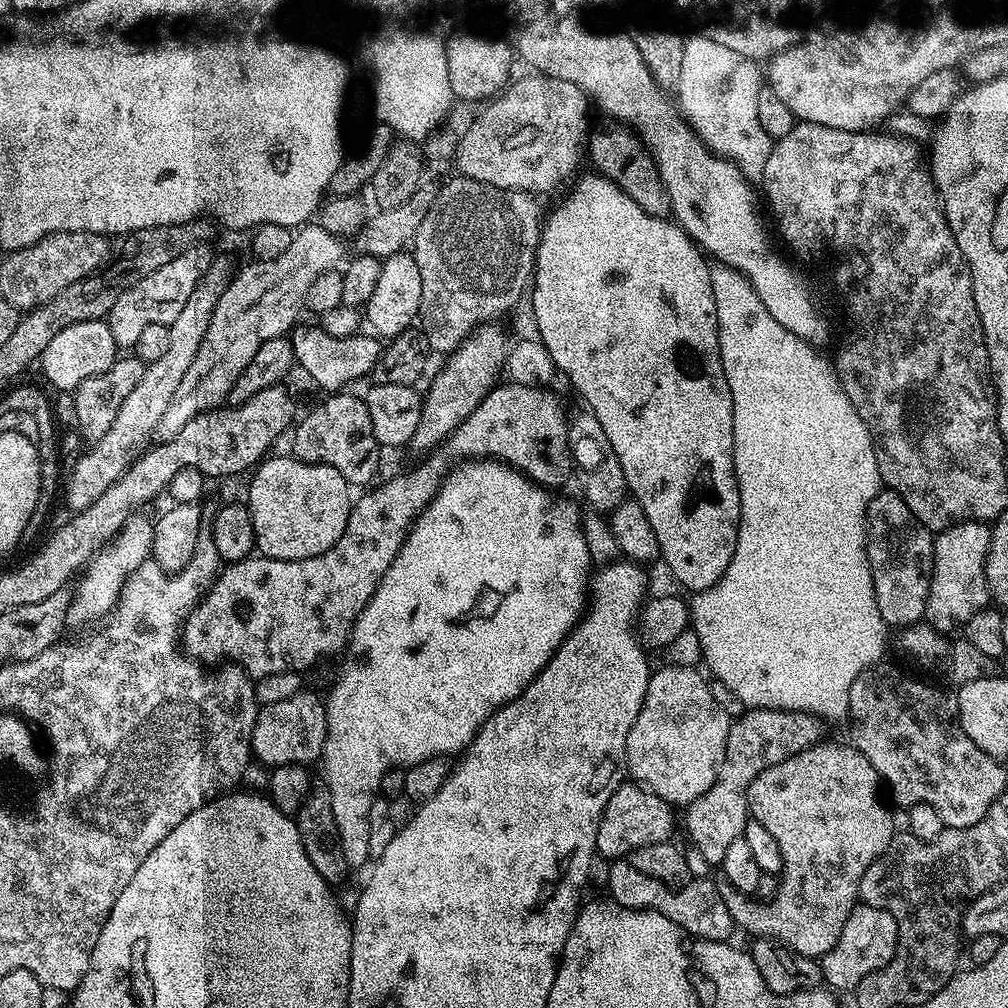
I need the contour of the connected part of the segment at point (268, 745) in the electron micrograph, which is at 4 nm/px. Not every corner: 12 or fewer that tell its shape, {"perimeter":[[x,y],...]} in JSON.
{"perimeter":[[302,690],[256,713],[252,756],[265,766],[324,755],[326,704]]}

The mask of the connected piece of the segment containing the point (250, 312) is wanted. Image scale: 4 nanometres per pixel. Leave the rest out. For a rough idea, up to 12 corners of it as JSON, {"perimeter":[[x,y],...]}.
{"perimeter":[[312,222],[233,275],[155,435],[223,405],[314,278],[345,259]]}

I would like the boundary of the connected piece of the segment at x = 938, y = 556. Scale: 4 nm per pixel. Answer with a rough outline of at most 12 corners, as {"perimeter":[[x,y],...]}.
{"perimeter":[[991,527],[935,533],[926,620],[963,629],[989,607]]}

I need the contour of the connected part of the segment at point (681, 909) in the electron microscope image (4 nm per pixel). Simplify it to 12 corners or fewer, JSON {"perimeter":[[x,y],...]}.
{"perimeter":[[608,865],[615,904],[670,918],[700,940],[727,941],[734,925],[708,878],[673,886]]}

